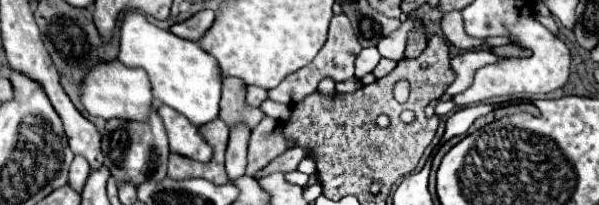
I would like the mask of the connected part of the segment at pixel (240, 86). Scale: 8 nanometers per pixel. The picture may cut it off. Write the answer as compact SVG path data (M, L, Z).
M224 77L222 81L222 101L220 101L220 119L226 121L226 125L234 125L238 121L248 123L250 129L254 129L266 115L246 105L246 85L236 77Z

